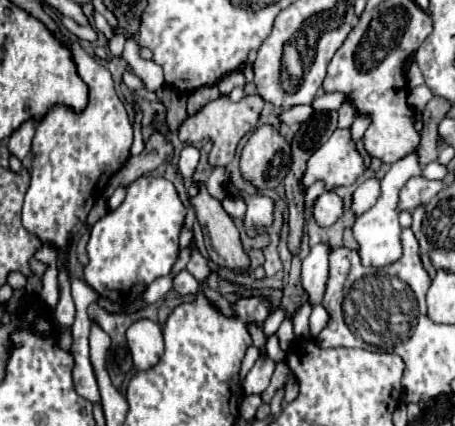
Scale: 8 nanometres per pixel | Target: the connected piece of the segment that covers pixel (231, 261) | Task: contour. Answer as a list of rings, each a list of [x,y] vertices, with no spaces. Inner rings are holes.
[[[197,183],[197,185],[199,185],[199,195],[189,201],[197,209],[197,221],[203,229],[209,259],[219,267],[227,267],[235,273],[245,275],[249,271],[251,261],[243,251],[239,229],[223,209],[221,201],[211,197],[203,183]]]

